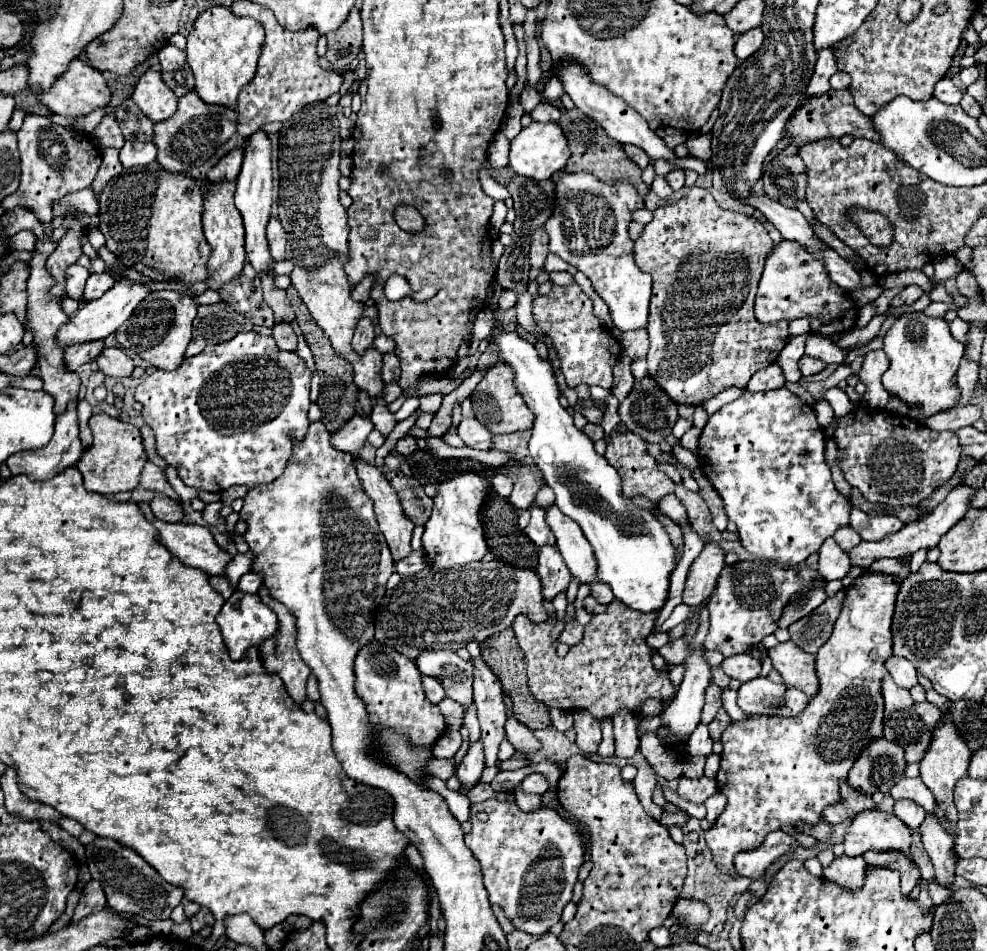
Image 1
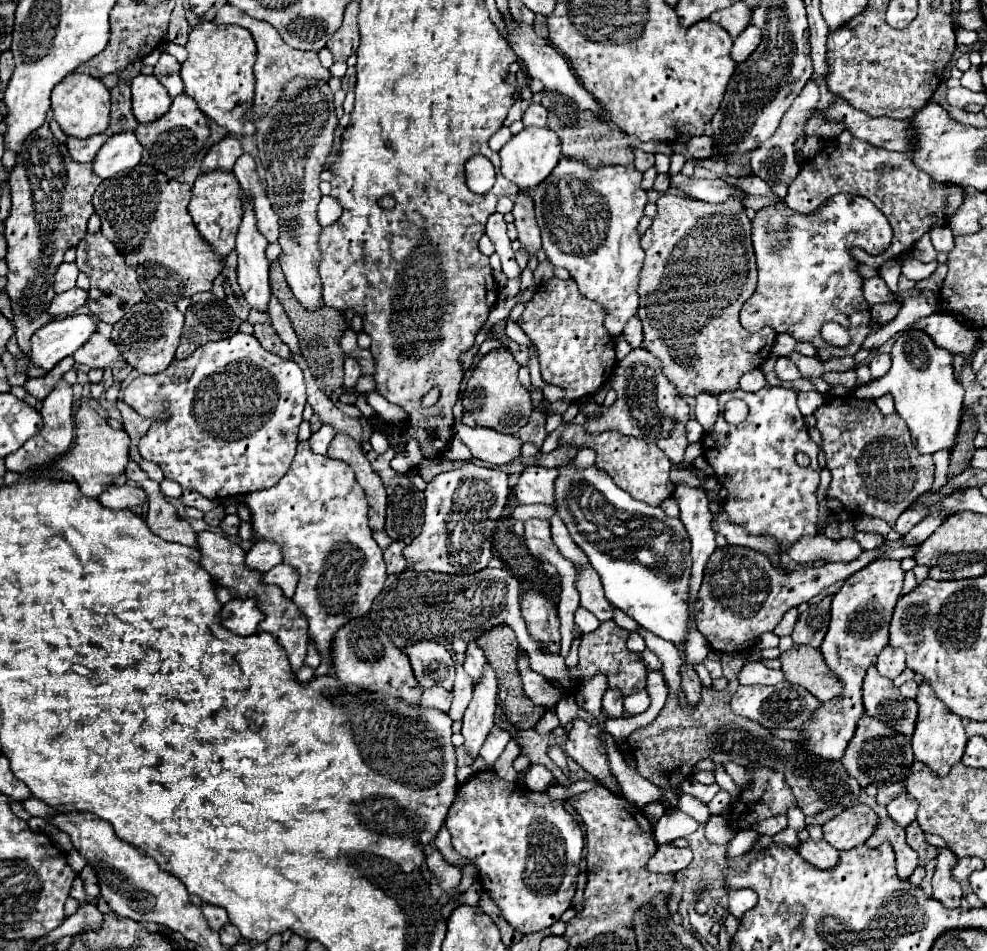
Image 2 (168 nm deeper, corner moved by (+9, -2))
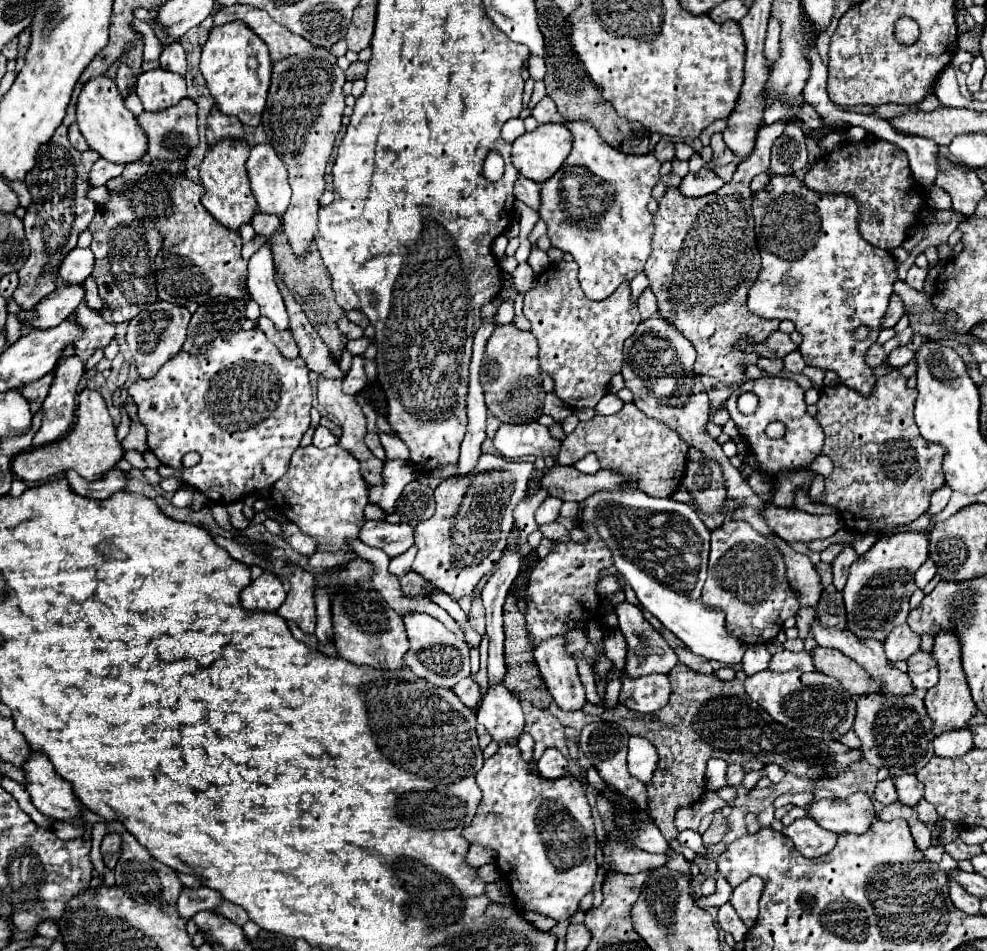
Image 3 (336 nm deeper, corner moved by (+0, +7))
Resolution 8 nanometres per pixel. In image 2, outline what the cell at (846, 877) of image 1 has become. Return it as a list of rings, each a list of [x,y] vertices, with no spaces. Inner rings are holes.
[[[820,840],[820,842],[800,842],[798,846],[798,854],[810,862],[812,866],[820,868],[820,870],[830,870],[838,864],[838,858],[840,858],[840,852],[834,850],[828,842]]]

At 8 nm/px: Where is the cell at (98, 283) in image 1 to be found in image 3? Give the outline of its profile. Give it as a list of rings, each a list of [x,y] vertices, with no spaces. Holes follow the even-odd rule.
[[[81,285],[59,287],[43,301],[39,301],[33,311],[21,311],[17,319],[31,329],[51,329],[65,321],[77,309],[83,297],[85,289]]]

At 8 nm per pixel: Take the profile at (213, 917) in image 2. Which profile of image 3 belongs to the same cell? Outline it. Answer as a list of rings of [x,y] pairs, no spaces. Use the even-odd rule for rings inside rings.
[[[183,887],[179,899],[177,899],[177,909],[181,913],[181,917],[191,919],[195,913],[199,911],[209,911],[215,909],[215,905],[219,905],[223,899],[219,897],[219,893],[207,889],[207,887],[199,887],[199,889],[189,889]]]

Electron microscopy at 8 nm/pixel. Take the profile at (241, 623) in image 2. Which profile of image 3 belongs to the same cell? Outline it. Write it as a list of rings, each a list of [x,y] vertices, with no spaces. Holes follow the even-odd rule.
[[[263,571],[259,579],[255,579],[243,593],[241,593],[241,603],[245,609],[259,609],[259,611],[277,611],[287,593],[281,585],[281,581],[269,573]]]

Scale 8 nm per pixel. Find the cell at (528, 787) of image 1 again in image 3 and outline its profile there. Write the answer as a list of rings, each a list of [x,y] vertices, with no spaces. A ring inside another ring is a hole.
[[[547,749],[543,753],[543,757],[537,761],[537,769],[539,769],[541,777],[559,779],[559,777],[567,775],[567,759],[563,757],[563,753],[559,749]]]

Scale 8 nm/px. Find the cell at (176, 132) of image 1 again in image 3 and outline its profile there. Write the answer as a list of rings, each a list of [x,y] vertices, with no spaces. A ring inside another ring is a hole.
[[[183,99],[179,101],[175,107],[169,107],[165,111],[143,111],[137,117],[139,125],[145,129],[147,137],[149,137],[149,157],[163,157],[169,161],[175,159],[185,159],[189,155],[189,151],[197,145],[197,105],[191,99]]]

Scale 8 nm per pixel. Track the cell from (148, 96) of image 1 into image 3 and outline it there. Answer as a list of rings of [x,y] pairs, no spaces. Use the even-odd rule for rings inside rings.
[[[153,69],[139,75],[137,95],[145,111],[161,111],[177,105],[183,97],[187,97],[185,79],[171,71]]]

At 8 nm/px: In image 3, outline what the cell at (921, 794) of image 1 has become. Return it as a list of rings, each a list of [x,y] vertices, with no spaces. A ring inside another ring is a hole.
[[[887,777],[885,781],[879,781],[875,787],[875,799],[883,805],[895,803],[897,801],[897,791],[895,791],[895,783],[891,777]]]

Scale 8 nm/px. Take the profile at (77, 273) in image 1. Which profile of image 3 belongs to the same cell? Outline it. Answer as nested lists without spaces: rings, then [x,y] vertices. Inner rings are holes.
[[[75,247],[59,265],[59,277],[69,283],[83,283],[93,271],[93,253],[91,249]]]

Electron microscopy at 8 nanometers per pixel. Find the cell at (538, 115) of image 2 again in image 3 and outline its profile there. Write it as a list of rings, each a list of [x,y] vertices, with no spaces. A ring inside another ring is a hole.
[[[543,97],[535,109],[533,109],[533,117],[537,119],[537,123],[551,123],[557,119],[557,107],[555,101],[551,97]]]

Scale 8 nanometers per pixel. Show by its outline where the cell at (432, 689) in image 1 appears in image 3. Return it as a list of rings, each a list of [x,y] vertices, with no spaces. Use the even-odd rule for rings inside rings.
[[[467,677],[467,679],[459,681],[459,685],[455,685],[453,691],[469,709],[477,709],[479,707],[481,689],[479,689],[479,685],[477,685],[477,681],[473,677]]]

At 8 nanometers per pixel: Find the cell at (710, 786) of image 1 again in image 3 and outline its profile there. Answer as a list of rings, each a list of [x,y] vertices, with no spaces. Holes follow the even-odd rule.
[[[733,763],[733,765],[729,765],[729,769],[727,769],[727,779],[729,779],[729,785],[739,785],[741,781],[743,781],[743,777],[745,777],[745,769],[743,769],[743,765],[741,763]]]

